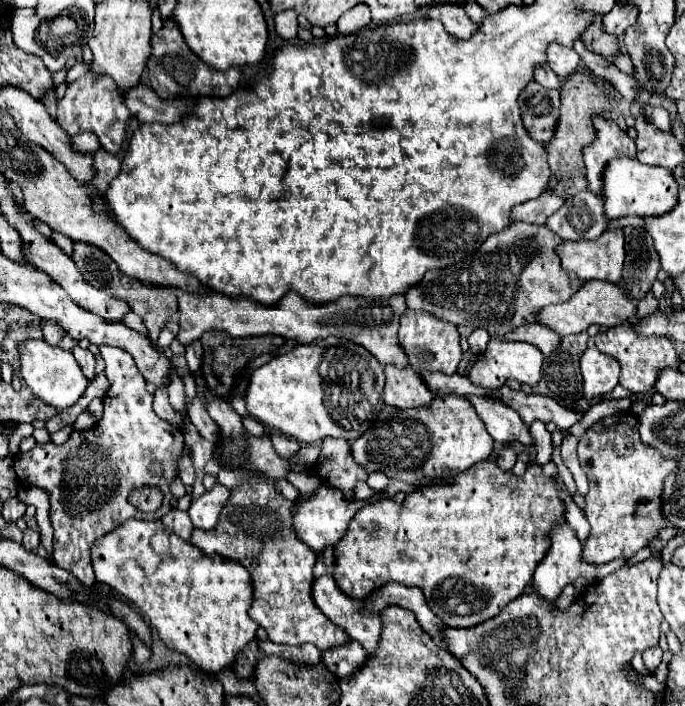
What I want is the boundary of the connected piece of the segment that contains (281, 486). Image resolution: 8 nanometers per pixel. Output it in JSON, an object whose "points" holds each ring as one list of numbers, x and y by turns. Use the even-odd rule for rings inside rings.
{"points":[[286,480,276,482,276,488,278,488,278,492,280,492,284,498,288,498,288,500,296,500,296,498,300,496,300,492,298,492,290,482,286,482]]}

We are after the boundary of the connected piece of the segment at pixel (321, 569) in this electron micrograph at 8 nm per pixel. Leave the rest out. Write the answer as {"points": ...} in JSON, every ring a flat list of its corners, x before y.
{"points":[[334,548,324,550,324,554,318,554,318,560,314,564,314,576,320,574,332,574,332,566,334,566]]}

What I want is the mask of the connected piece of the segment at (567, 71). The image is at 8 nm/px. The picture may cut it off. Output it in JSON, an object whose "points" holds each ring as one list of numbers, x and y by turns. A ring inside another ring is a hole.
{"points":[[552,42,548,46,548,50,546,50,546,62,560,78,566,78,578,68,580,58,578,58,578,54,572,48,566,48,562,44]]}

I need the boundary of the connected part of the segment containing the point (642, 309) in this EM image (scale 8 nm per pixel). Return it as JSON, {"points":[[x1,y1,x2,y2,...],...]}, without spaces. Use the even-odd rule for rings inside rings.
{"points":[[650,292,646,298,642,298,642,300,638,302,638,306,636,306,636,316,650,316,650,314,654,314,654,312,658,312,658,300,656,300,654,294]]}

